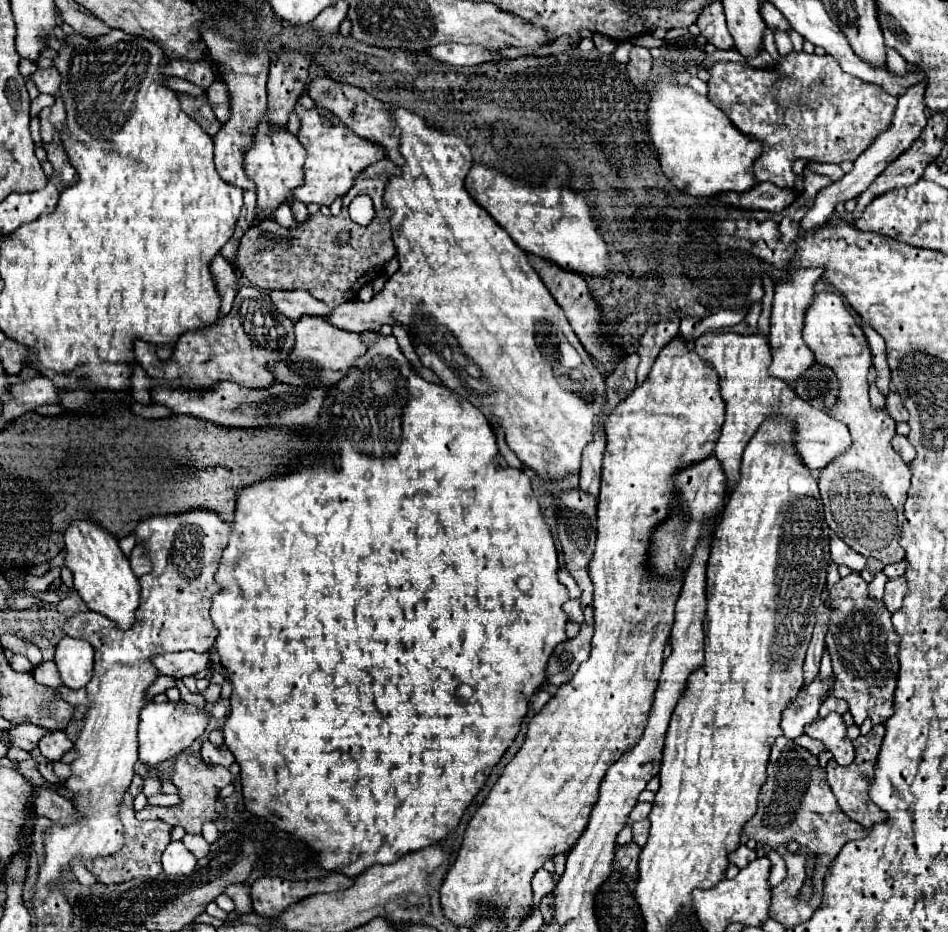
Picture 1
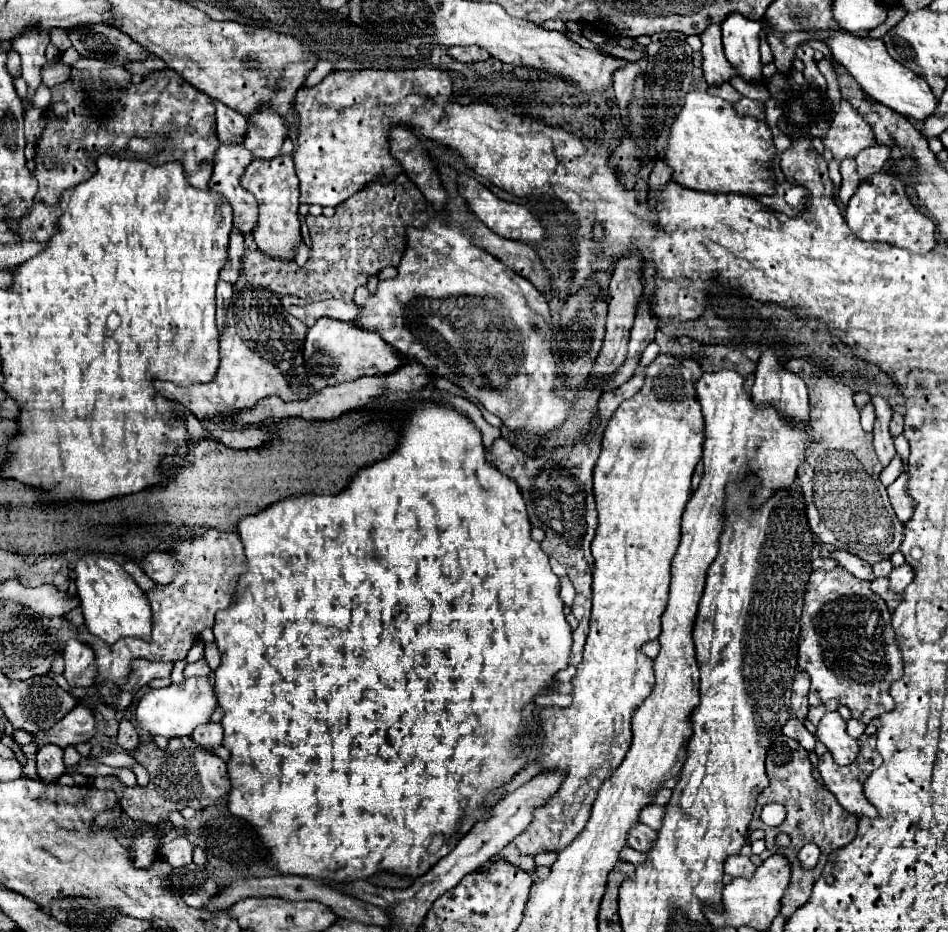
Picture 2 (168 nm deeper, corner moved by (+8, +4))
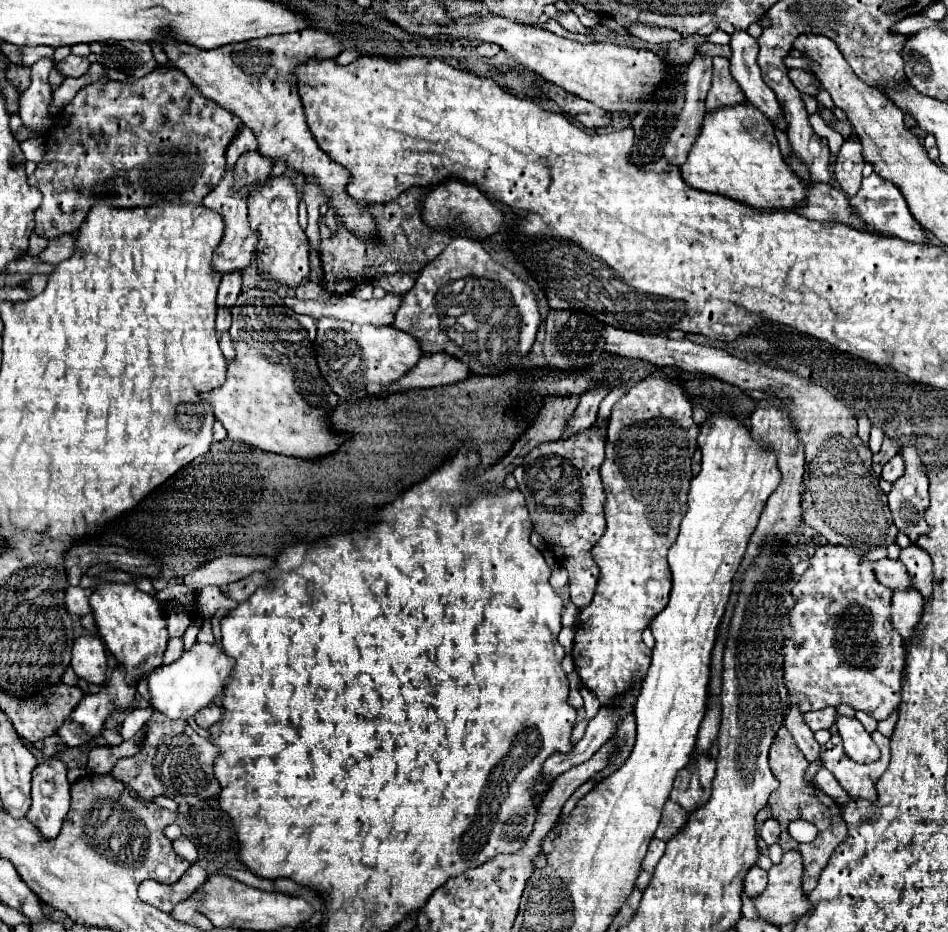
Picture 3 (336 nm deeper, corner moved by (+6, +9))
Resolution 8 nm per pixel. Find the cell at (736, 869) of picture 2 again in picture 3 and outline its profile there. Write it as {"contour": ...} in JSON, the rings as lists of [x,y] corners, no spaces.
{"contour":[[[754,866],[754,868],[746,874],[746,878],[744,878],[744,892],[746,892],[748,898],[758,896],[760,892],[764,892],[766,884],[768,884],[768,874],[766,874],[766,870]]]}

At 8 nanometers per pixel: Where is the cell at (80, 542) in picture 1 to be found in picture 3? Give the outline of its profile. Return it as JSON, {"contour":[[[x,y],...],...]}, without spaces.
{"contour":[[[102,582],[96,586],[96,592],[90,596],[90,602],[100,638],[104,640],[116,662],[128,672],[128,684],[138,682],[162,664],[170,636],[166,630],[164,608],[154,596],[148,596],[132,584]]]}

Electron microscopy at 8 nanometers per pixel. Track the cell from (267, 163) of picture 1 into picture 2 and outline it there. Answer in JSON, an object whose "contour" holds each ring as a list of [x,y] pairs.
{"contour":[[[278,155],[270,161],[252,159],[242,175],[242,185],[258,201],[258,223],[254,227],[254,239],[260,251],[272,257],[292,259],[294,247],[300,241],[300,219],[298,219],[298,177],[292,155]]]}

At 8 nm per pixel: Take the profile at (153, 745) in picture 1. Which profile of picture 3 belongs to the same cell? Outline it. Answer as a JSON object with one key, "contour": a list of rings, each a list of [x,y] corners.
{"contour":[[[196,642],[190,650],[186,650],[178,660],[172,664],[158,666],[150,676],[150,694],[152,694],[152,706],[166,714],[168,718],[192,718],[200,708],[212,704],[216,696],[222,696],[224,680],[228,678],[230,670],[234,666],[234,660],[228,658],[218,644],[200,644]]]}

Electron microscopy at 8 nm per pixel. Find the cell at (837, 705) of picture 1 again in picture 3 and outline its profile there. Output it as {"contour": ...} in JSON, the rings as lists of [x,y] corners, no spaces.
{"contour":[[[828,706],[828,708],[816,710],[816,712],[808,712],[808,714],[804,714],[804,722],[808,724],[808,728],[812,732],[822,730],[822,728],[830,728],[836,722],[836,708]]]}

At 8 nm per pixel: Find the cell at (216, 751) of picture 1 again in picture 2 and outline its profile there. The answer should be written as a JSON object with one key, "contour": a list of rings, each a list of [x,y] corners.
{"contour":[[[208,723],[208,725],[200,725],[198,729],[194,729],[192,739],[208,751],[214,751],[216,747],[222,745],[222,727],[220,723]]]}

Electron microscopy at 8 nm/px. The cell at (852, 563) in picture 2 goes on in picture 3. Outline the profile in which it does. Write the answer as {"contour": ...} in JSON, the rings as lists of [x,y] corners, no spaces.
{"contour":[[[878,560],[874,562],[874,572],[880,584],[896,590],[896,588],[914,588],[908,572],[904,572],[904,564],[900,560]]]}

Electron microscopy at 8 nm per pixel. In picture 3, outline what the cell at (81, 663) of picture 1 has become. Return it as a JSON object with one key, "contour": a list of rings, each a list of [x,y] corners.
{"contour":[[[80,636],[72,648],[72,664],[78,678],[90,684],[106,680],[106,648],[98,636]]]}

